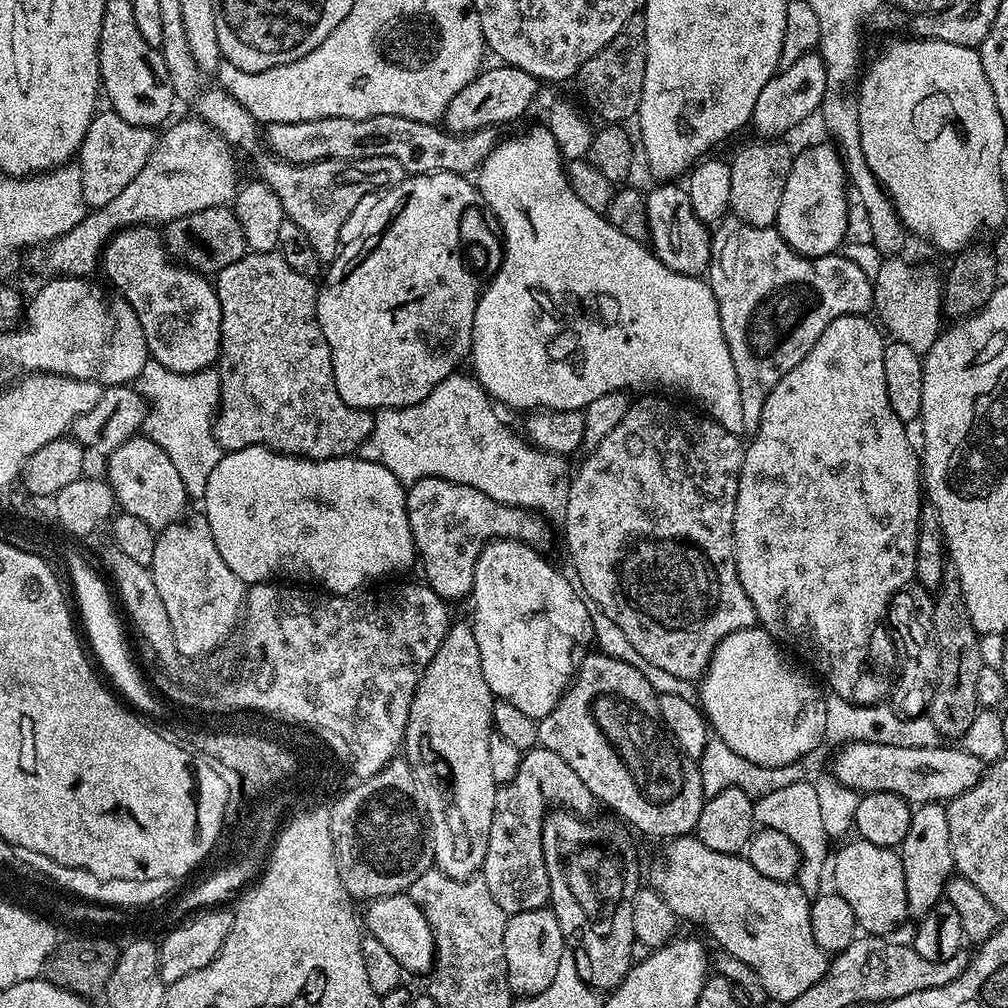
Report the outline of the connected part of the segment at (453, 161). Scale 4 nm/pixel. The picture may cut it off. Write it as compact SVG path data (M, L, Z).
M392 114L370 118L313 118L302 122L273 124L267 132L268 144L276 151L273 153L290 164L394 158L402 162L405 173L414 176L425 176L427 172L475 173L498 143L495 127L453 134L435 123L423 124Z

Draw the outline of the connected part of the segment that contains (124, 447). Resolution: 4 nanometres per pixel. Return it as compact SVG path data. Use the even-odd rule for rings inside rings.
M147 435L131 436L112 452L107 453L106 460L106 481L112 488L120 512L129 512L134 514L134 518L142 518L142 522L146 522L146 526L153 530L169 528L185 515L184 507L190 503L190 497L182 478L178 478L174 462L166 458L166 450L159 448Z

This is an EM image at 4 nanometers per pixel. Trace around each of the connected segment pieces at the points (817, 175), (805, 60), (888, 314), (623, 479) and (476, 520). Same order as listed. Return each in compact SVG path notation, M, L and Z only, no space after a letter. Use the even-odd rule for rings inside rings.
M831 143L816 144L805 152L795 153L774 225L795 252L811 258L831 256L839 249L836 247L848 232L848 196L844 188L844 162Z
M819 51L807 52L794 66L780 68L776 75L762 86L762 94L758 94L758 102L754 102L754 110L750 121L761 137L780 138L783 132L796 128L808 115L815 113L824 100L826 86L826 66Z
M888 260L877 270L876 276L874 272L872 303L885 331L921 356L928 352L942 330L944 316L941 281L916 276L915 270L904 260Z
M644 396L641 400L633 399L626 410L626 418L622 418L622 422L618 422L618 426L614 426L614 430L610 430L610 434L606 434L606 438L602 438L602 442L598 442L598 446L587 453L588 457L585 458L584 465L577 470L576 477L571 477L568 486L568 500L562 509L562 517L564 516L564 540L568 543L568 552L572 555L573 566L576 567L575 575L582 582L582 586L586 586L586 591L590 594L590 598L594 598L594 602L598 602L598 606L602 606L602 610L606 610L606 618L611 618L622 629L622 634L626 634L626 638L634 646L634 650L638 650L638 654L642 654L642 658L647 658L648 661L654 662L654 666L659 666L662 670L668 671L669 674L678 674L678 678L683 680L699 681L703 677L704 671L708 669L708 663L712 661L712 651L720 645L722 640L738 630L753 627L757 623L754 606L750 602L750 598L746 598L746 590L742 590L742 582L738 582L736 547L732 537L734 534L734 506L738 498L738 478L742 470L745 449L742 440L740 444L740 439L741 437L737 433L726 430L707 415L695 416L694 413L687 412L686 409L679 408L678 405L671 404L670 401L663 400L660 396Z
M440 478L418 480L406 492L408 524L412 528L412 543L418 553L418 564L424 567L423 579L445 600L460 600L469 595L474 582L474 570L485 544L493 540L521 540L540 546L548 536L548 528L535 511L511 504L494 502L486 494L470 486L455 484Z

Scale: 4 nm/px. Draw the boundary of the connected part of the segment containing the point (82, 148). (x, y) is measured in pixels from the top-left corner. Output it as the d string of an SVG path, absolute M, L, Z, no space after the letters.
M111 110L97 111L78 149L85 205L95 210L106 206L106 202L114 202L114 198L118 198L118 194L122 194L122 190L126 190L126 186L138 178L142 166L146 166L146 158L156 147L157 139L153 129L134 126Z

